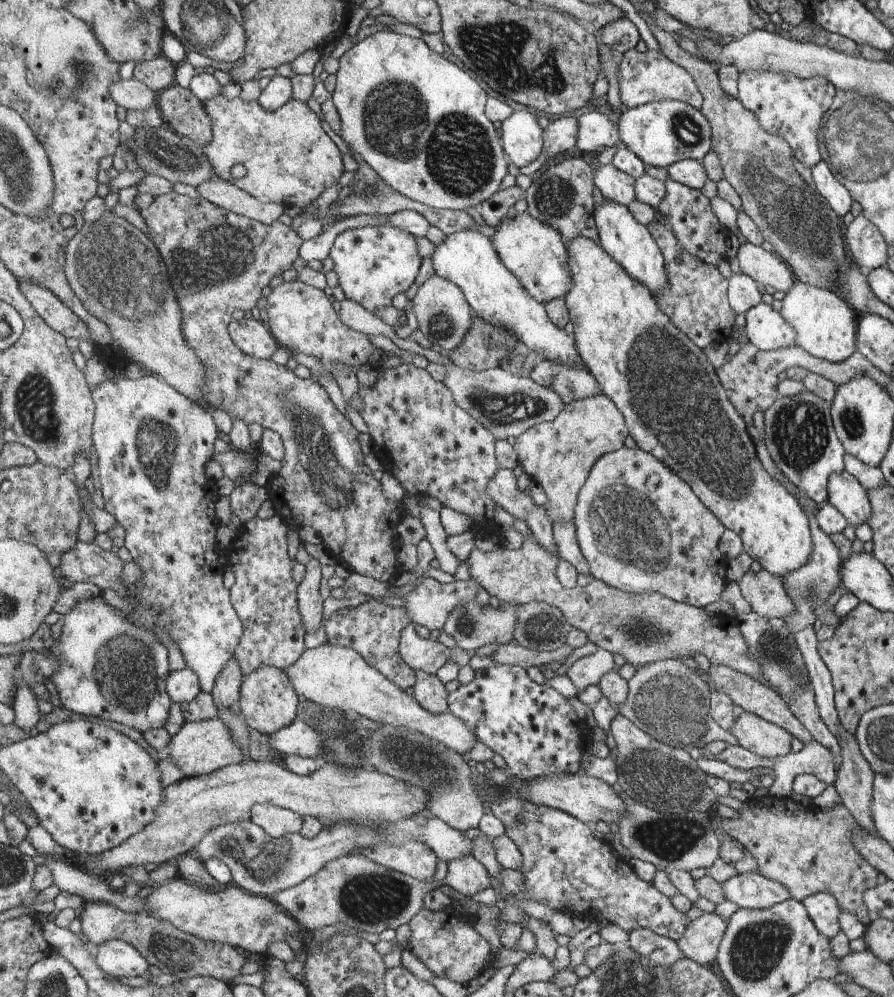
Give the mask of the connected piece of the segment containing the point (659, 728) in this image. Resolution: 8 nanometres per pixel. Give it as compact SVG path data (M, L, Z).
M662 659L636 670L627 681L630 696L616 707L618 714L628 717L635 725L671 746L690 750L697 746L728 736L712 712L713 688L703 680L697 670L686 667L676 659Z

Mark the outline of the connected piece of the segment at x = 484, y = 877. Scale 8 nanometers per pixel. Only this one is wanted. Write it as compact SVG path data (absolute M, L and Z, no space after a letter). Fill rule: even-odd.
M473 855L451 860L448 864L445 884L467 897L490 887L490 873Z

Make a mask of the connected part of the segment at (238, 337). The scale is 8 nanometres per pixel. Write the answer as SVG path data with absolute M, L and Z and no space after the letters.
M243 317L240 320L232 320L230 333L239 349L253 357L266 360L278 348L274 340L275 335L270 334L266 326L254 318Z

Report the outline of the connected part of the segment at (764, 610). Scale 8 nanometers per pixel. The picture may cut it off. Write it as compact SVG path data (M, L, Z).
M750 571L738 580L738 584L752 611L761 617L785 619L795 611L782 580L769 572Z

